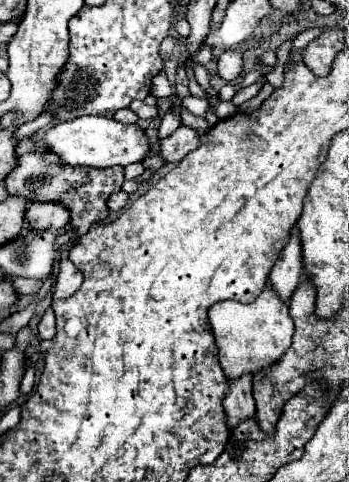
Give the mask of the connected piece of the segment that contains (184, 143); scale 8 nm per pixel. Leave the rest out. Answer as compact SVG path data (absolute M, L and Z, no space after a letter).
M181 125L175 133L171 133L169 137L161 139L161 151L159 155L167 161L167 163L179 163L181 157L185 157L187 153L195 151L201 145L201 137L195 129Z

